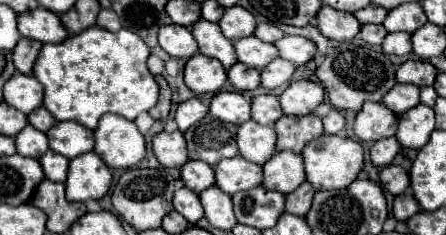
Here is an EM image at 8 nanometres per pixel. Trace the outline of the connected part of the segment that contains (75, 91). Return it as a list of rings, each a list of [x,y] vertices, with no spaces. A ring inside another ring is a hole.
[[[89,27],[79,35],[71,35],[61,43],[47,43],[41,47],[39,57],[33,65],[33,75],[39,83],[43,83],[45,95],[43,105],[57,121],[75,121],[87,129],[95,129],[97,121],[105,113],[115,113],[125,119],[135,119],[139,113],[149,111],[157,103],[159,87],[155,83],[155,77],[149,73],[145,61],[149,57],[149,47],[129,29],[121,29],[117,33],[111,33],[103,27]]]

